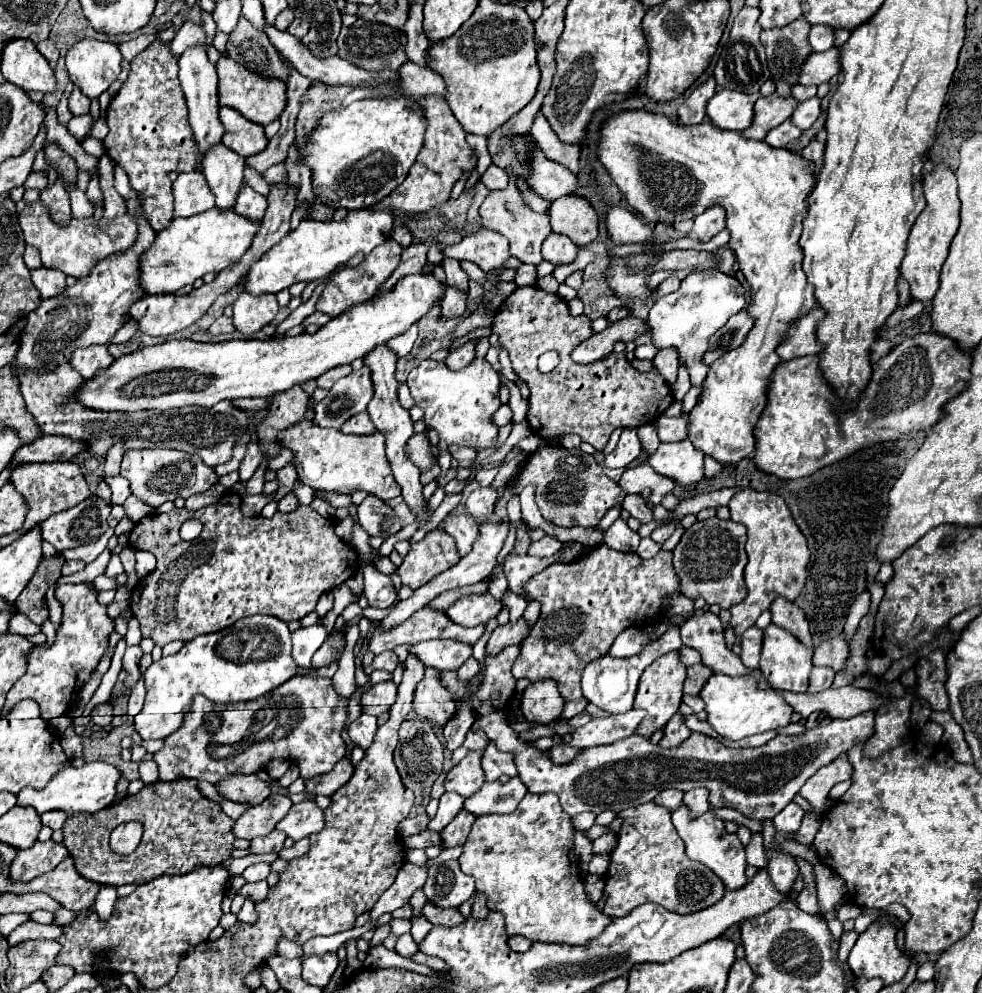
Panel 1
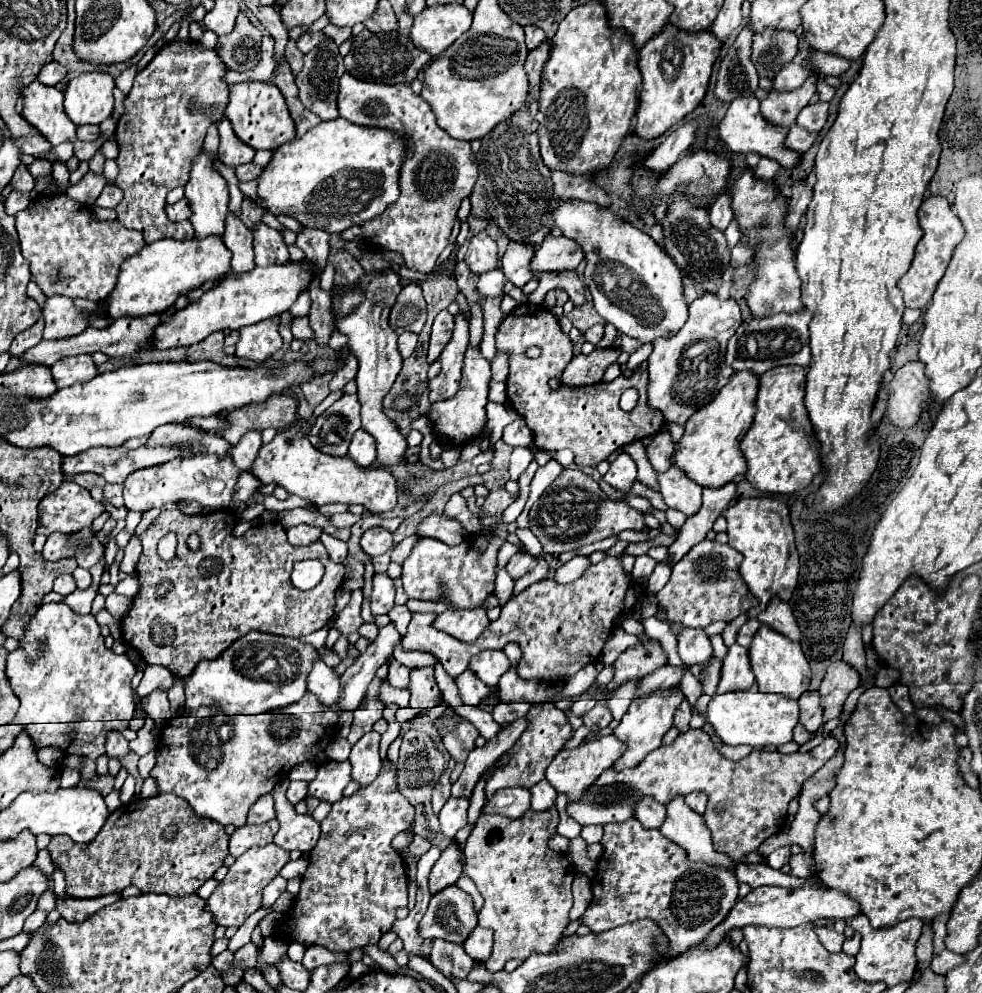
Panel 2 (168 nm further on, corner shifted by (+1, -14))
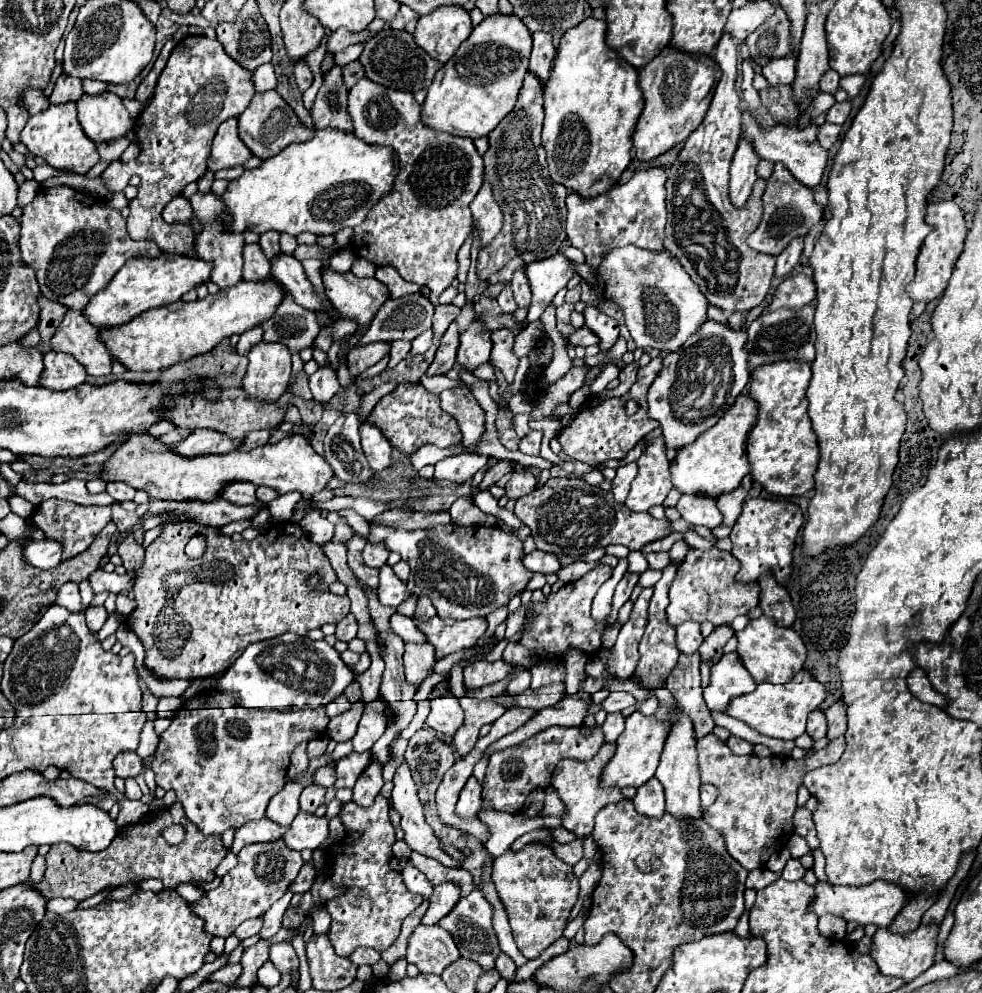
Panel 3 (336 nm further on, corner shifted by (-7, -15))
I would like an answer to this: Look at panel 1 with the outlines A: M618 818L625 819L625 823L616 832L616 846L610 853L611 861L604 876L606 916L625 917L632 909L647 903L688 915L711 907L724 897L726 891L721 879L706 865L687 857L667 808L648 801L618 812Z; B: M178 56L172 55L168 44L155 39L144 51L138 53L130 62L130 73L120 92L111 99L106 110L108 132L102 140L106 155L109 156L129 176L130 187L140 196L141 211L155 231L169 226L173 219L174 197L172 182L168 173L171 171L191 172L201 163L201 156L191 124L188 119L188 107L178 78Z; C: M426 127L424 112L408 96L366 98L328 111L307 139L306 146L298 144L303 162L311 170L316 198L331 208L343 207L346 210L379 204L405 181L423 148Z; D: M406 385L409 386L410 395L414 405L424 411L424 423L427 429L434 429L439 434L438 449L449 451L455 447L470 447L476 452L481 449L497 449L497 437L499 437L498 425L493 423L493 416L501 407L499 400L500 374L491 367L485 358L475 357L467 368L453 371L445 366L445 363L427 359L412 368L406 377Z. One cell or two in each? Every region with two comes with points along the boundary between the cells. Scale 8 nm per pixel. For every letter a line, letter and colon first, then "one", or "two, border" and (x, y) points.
A: one
B: one
C: one
D: one

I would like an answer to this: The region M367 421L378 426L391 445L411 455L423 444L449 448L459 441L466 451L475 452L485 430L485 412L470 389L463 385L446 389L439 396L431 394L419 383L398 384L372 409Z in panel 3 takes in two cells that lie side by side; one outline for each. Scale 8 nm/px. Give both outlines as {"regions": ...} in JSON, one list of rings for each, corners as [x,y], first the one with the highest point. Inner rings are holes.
{"regions":[[[[419,383],[398,384],[392,392],[379,400],[367,421],[378,426],[390,444],[407,455],[416,452],[423,444],[432,444],[442,449],[452,447],[462,439],[456,420],[443,412],[439,396],[431,394]]],[[[463,385],[446,389],[439,395],[441,408],[456,420],[466,451],[475,452],[485,430],[485,412],[470,389]]]]}

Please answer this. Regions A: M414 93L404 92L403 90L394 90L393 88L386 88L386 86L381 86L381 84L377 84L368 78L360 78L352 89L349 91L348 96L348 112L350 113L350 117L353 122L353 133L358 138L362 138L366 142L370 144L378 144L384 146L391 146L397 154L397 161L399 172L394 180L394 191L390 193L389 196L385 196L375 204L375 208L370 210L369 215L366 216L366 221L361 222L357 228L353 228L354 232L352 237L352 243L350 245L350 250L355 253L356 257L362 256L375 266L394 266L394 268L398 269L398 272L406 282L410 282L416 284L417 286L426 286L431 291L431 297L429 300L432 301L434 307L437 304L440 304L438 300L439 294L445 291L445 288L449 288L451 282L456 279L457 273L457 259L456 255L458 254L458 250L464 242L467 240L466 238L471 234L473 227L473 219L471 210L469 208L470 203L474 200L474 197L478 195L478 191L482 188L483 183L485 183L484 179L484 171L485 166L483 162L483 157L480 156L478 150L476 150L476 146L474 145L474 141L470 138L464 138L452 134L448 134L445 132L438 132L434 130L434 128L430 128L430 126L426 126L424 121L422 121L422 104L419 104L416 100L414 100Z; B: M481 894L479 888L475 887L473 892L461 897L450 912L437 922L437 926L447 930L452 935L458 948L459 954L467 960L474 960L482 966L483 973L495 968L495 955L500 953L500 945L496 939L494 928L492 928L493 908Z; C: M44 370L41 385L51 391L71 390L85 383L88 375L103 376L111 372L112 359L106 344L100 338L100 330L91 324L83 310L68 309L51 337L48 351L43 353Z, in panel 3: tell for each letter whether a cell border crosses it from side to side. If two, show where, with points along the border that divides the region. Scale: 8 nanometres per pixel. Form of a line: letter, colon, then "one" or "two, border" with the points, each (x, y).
A: one
B: one
C: two, border (48, 349), (51, 348), (72, 355), (82, 364), (88, 374)

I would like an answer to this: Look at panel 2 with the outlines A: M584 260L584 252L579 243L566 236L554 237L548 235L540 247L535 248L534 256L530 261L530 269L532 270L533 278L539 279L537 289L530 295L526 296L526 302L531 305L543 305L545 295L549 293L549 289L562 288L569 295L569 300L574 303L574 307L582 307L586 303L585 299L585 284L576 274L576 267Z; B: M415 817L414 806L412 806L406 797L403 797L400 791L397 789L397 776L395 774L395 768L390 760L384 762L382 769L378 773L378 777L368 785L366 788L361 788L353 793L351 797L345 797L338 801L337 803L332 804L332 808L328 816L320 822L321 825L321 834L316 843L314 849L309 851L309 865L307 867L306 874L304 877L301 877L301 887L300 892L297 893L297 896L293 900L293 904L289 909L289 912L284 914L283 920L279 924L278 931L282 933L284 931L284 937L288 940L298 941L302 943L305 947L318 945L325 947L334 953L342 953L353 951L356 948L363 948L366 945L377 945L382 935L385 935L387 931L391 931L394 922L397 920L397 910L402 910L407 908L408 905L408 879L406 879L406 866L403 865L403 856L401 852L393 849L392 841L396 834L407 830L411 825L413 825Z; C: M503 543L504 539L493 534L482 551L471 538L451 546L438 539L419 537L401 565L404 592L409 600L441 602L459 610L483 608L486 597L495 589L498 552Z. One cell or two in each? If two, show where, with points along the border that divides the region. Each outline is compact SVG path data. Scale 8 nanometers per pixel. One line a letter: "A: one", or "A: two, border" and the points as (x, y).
A: two, border (574, 270), (547, 272), (540, 277), (540, 280)
B: one
C: one

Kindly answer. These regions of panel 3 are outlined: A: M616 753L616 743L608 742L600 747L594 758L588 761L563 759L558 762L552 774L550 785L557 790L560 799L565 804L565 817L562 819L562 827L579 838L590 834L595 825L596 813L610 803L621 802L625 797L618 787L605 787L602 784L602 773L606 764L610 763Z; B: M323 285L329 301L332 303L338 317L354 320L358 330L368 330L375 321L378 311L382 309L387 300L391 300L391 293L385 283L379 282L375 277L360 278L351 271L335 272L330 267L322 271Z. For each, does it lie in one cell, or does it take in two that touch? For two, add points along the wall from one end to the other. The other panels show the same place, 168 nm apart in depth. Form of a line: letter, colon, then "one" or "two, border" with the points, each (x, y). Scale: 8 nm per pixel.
A: one
B: one

